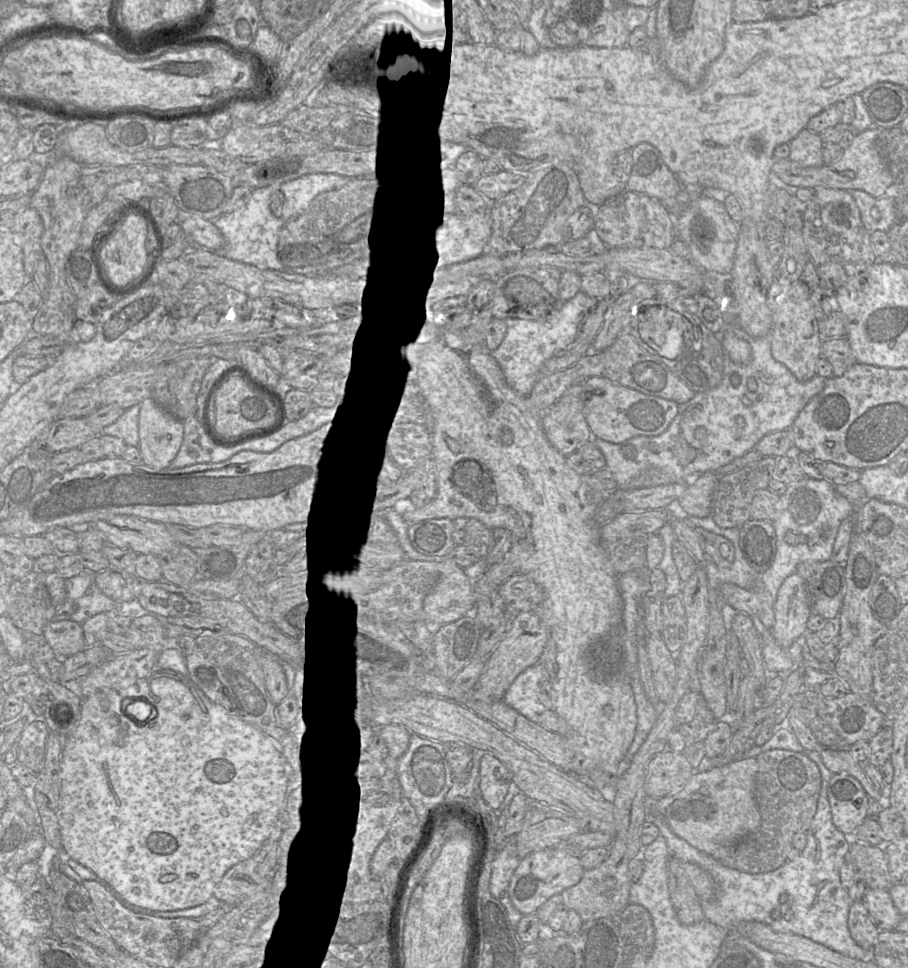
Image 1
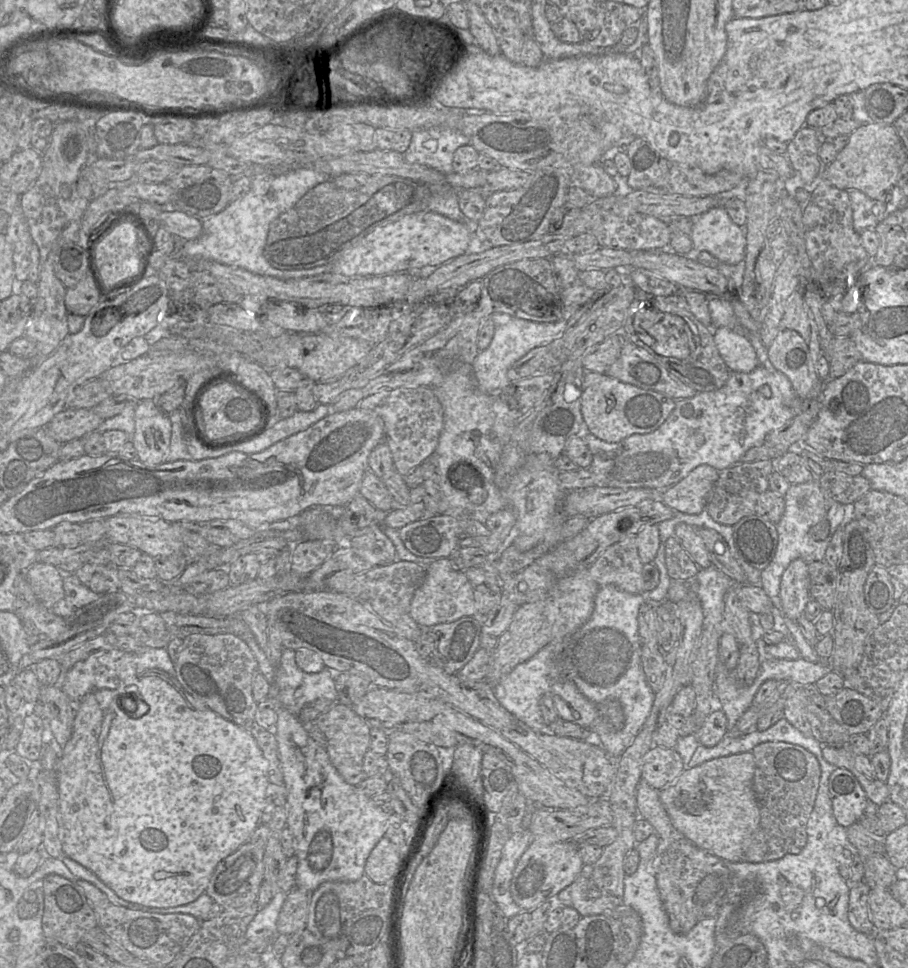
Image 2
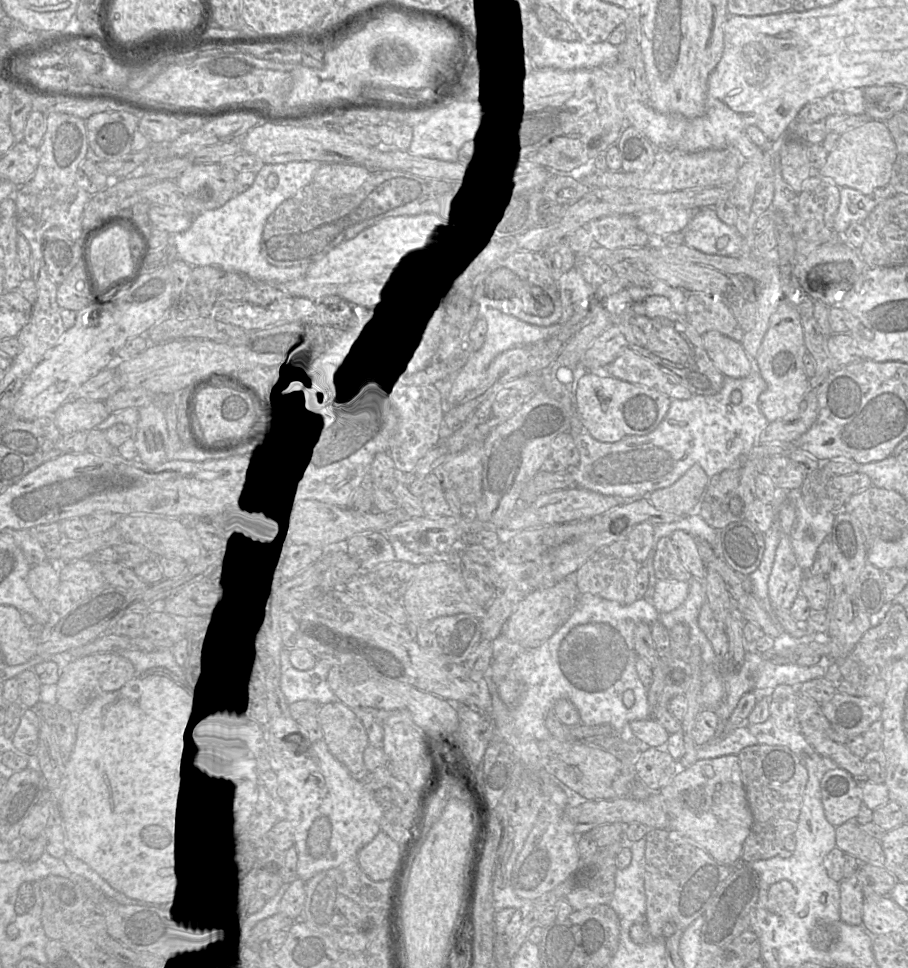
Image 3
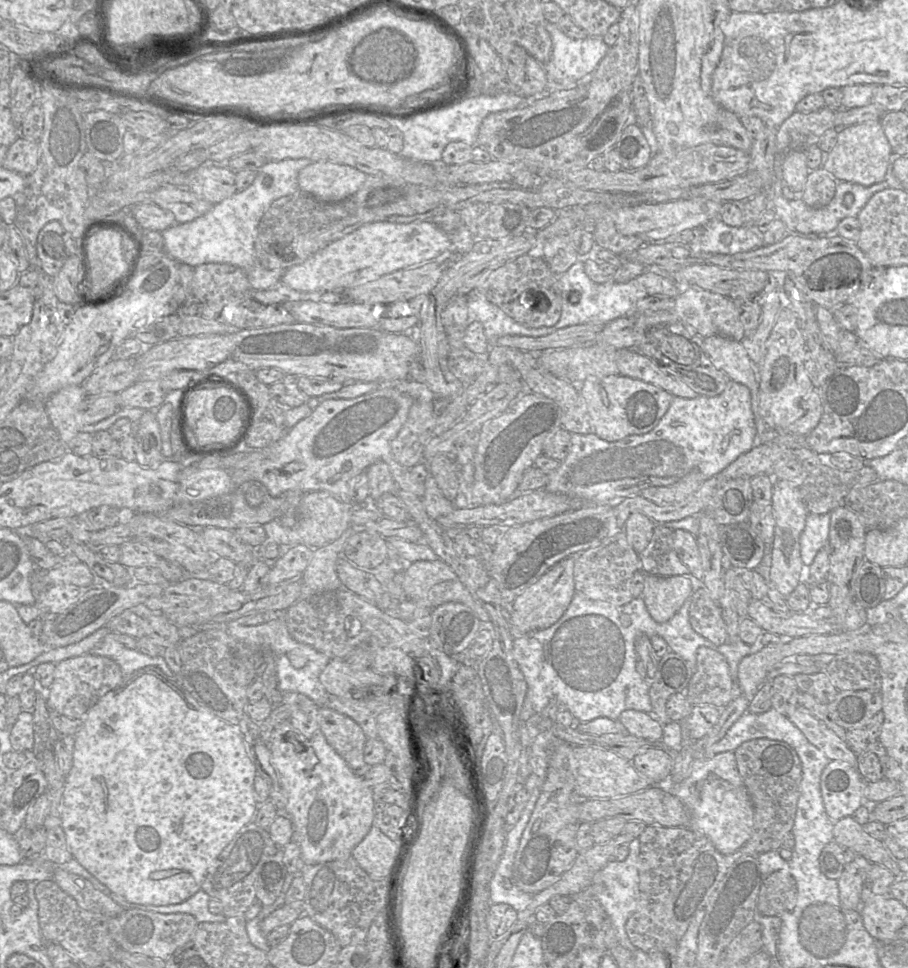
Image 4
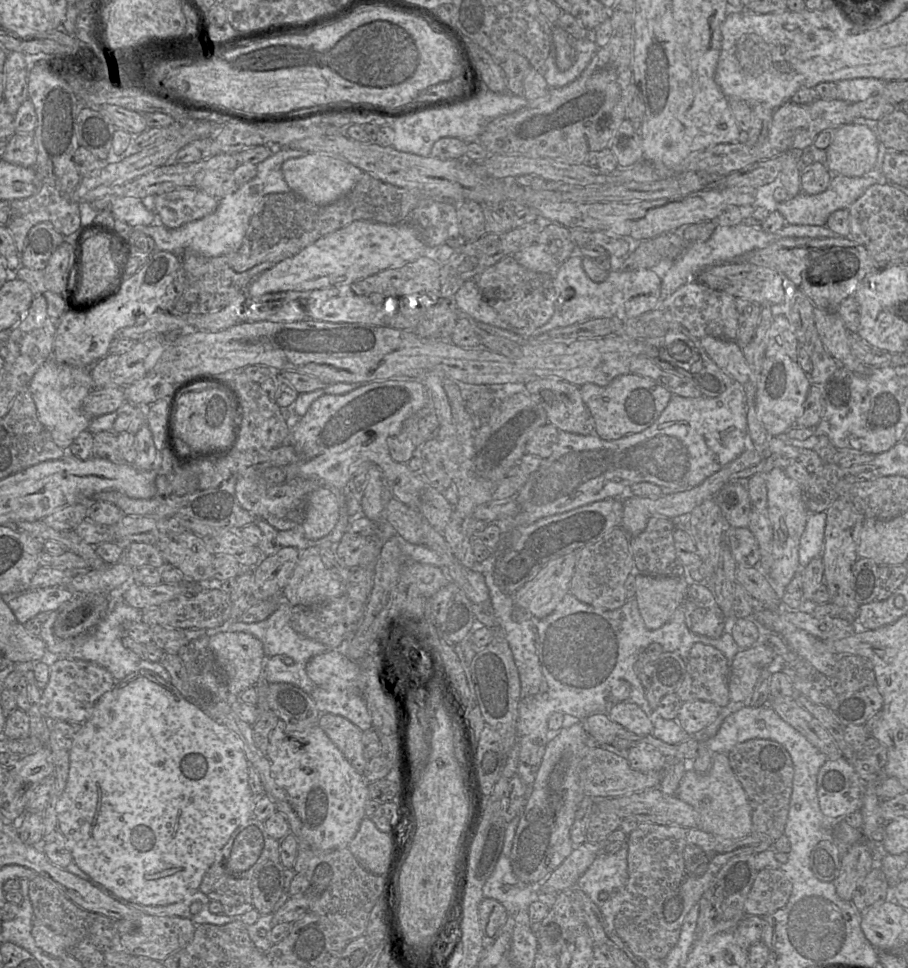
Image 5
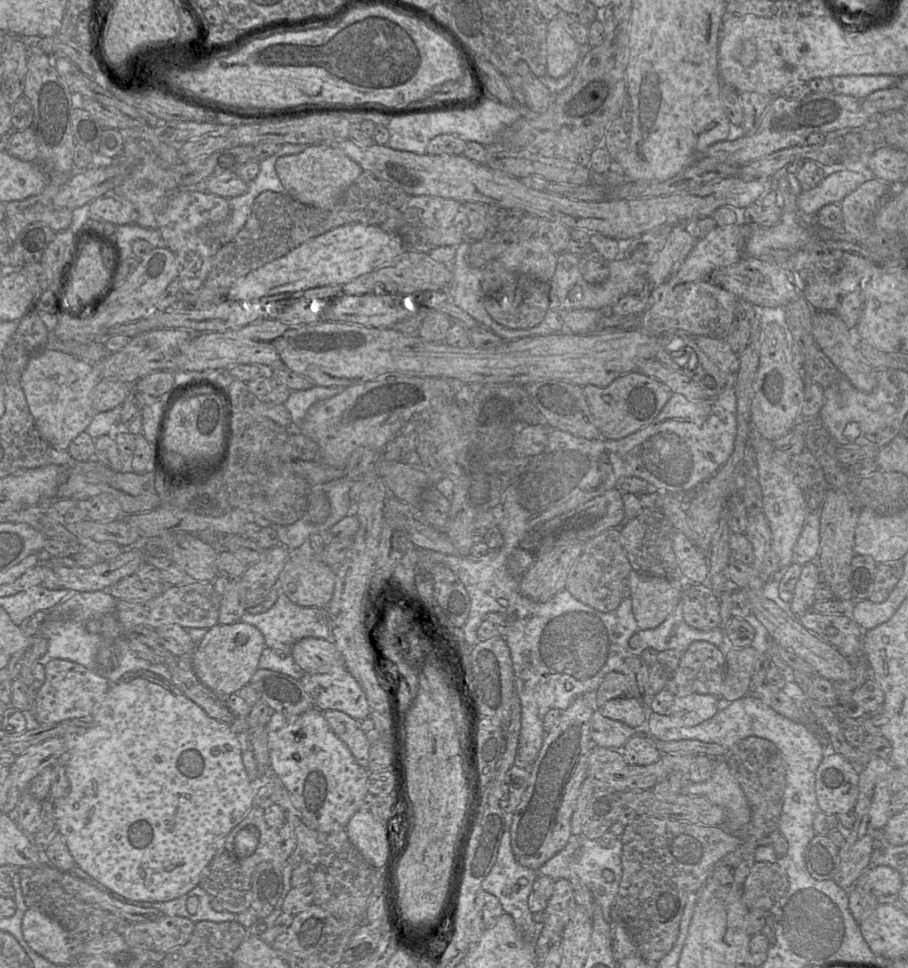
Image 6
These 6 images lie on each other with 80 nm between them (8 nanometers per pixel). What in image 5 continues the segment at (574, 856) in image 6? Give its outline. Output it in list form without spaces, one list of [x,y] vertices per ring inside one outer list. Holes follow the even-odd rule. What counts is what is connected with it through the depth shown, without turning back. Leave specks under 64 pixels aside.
[[[627,842],[615,854],[601,852],[579,878],[576,887],[598,905],[607,925],[607,935],[616,933],[615,918],[626,901]]]

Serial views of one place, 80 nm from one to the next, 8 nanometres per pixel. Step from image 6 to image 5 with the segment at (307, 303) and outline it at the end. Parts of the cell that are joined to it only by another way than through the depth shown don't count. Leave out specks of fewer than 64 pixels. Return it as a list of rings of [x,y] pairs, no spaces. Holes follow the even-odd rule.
[[[247,295],[243,322],[297,322],[307,319],[305,300],[253,301]]]

